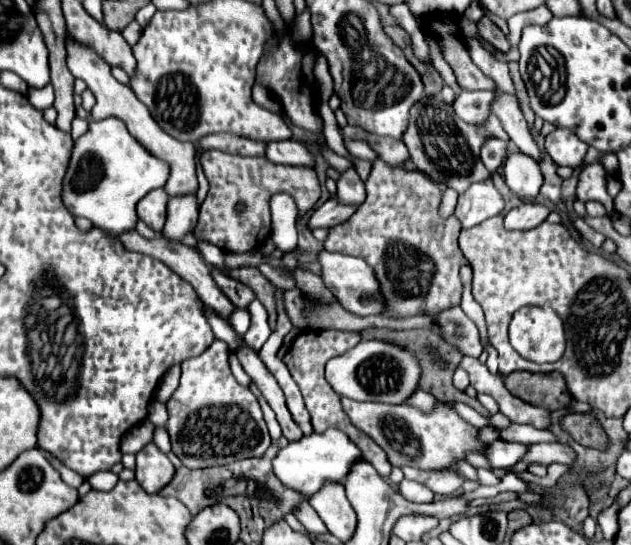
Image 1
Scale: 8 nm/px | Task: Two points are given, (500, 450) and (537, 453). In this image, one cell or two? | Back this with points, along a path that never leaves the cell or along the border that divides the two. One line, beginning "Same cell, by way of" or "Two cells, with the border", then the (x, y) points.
Two cells, with the border (492, 467), (508, 467), (517, 464), (518, 462), (520, 462), (522, 458), (526, 456), (527, 446)

